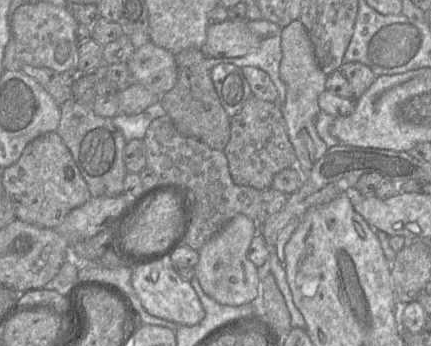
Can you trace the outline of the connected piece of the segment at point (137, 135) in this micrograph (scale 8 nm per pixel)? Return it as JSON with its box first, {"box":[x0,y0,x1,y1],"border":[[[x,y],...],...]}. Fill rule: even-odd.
{"box":[112,102,166,140],"border":[[[157,102],[137,115],[118,113],[112,118],[113,124],[122,132],[125,140],[143,139],[151,122],[166,115],[160,102]]]}

